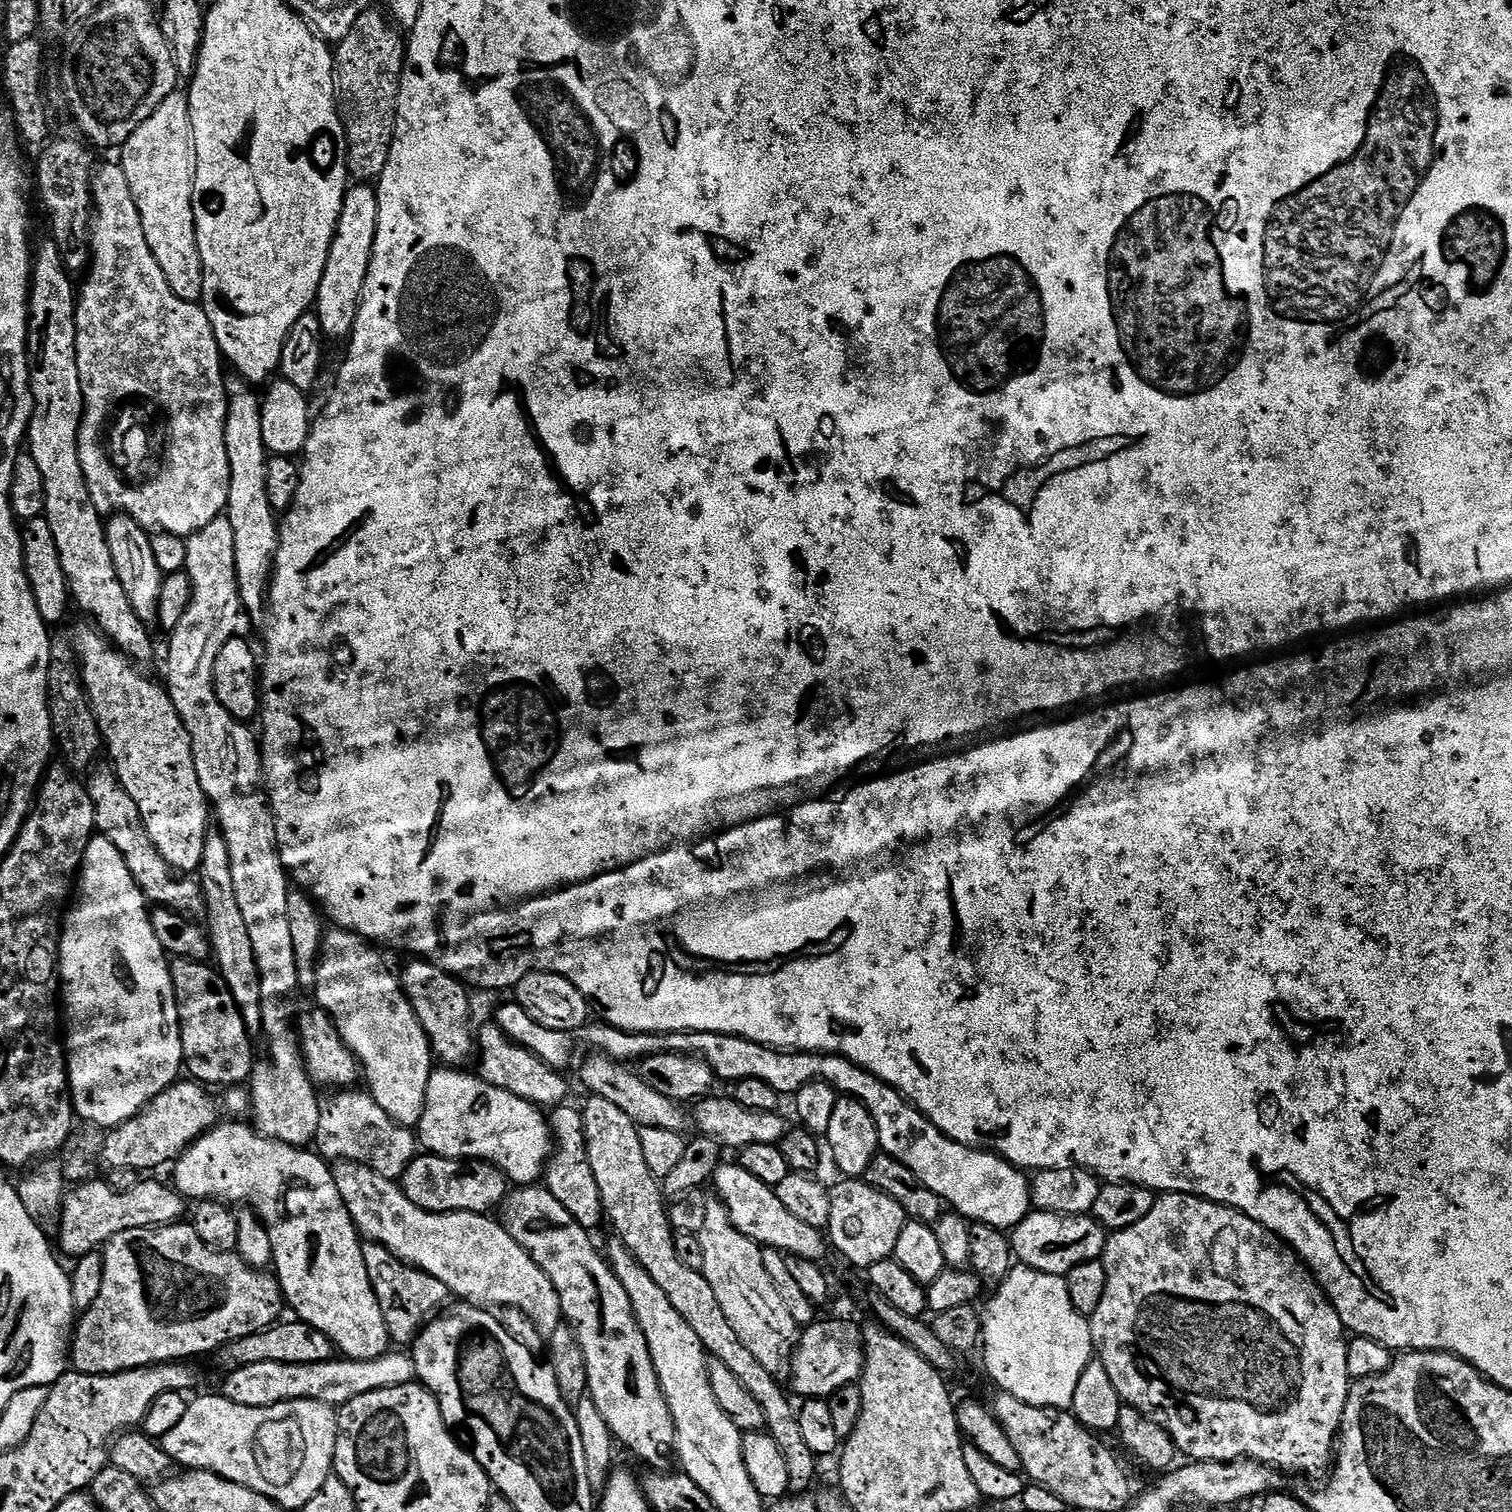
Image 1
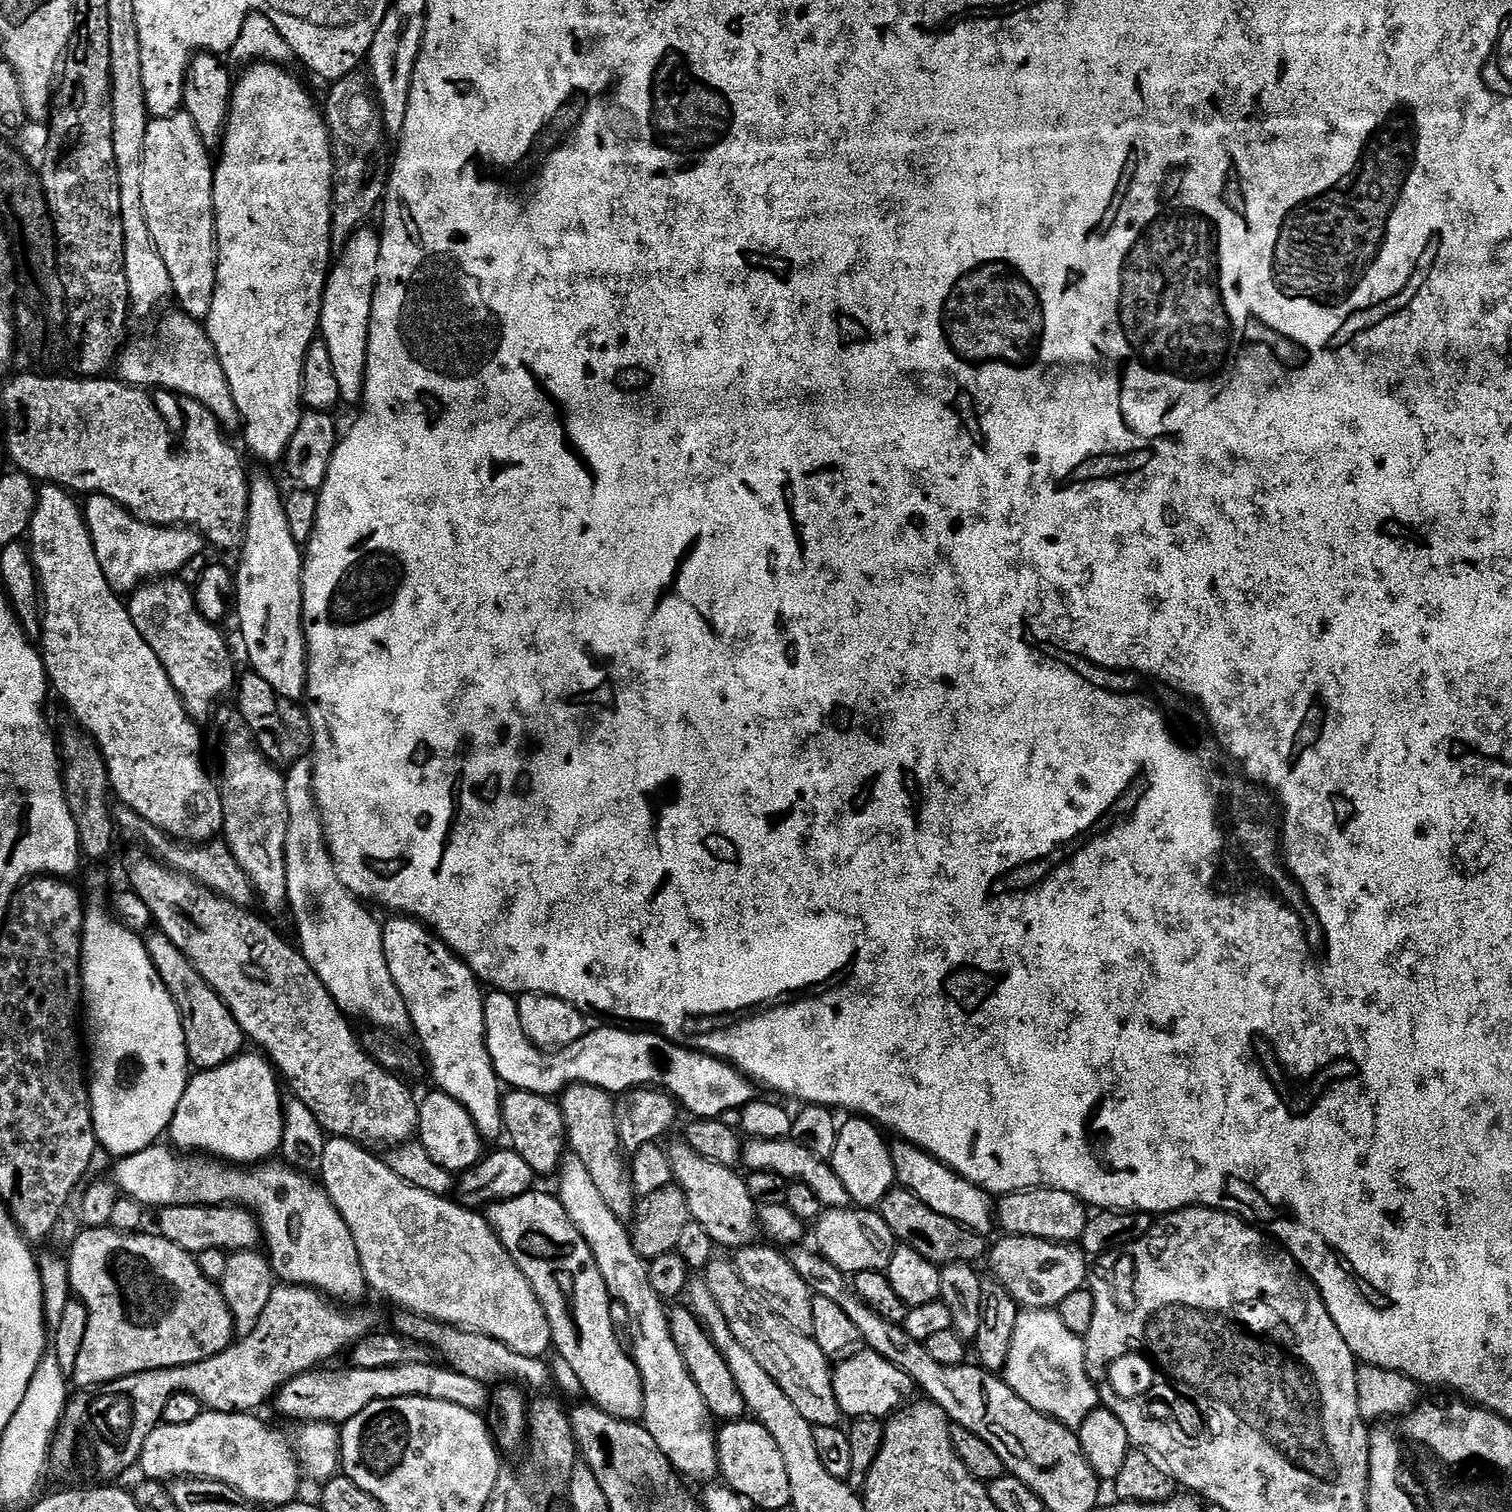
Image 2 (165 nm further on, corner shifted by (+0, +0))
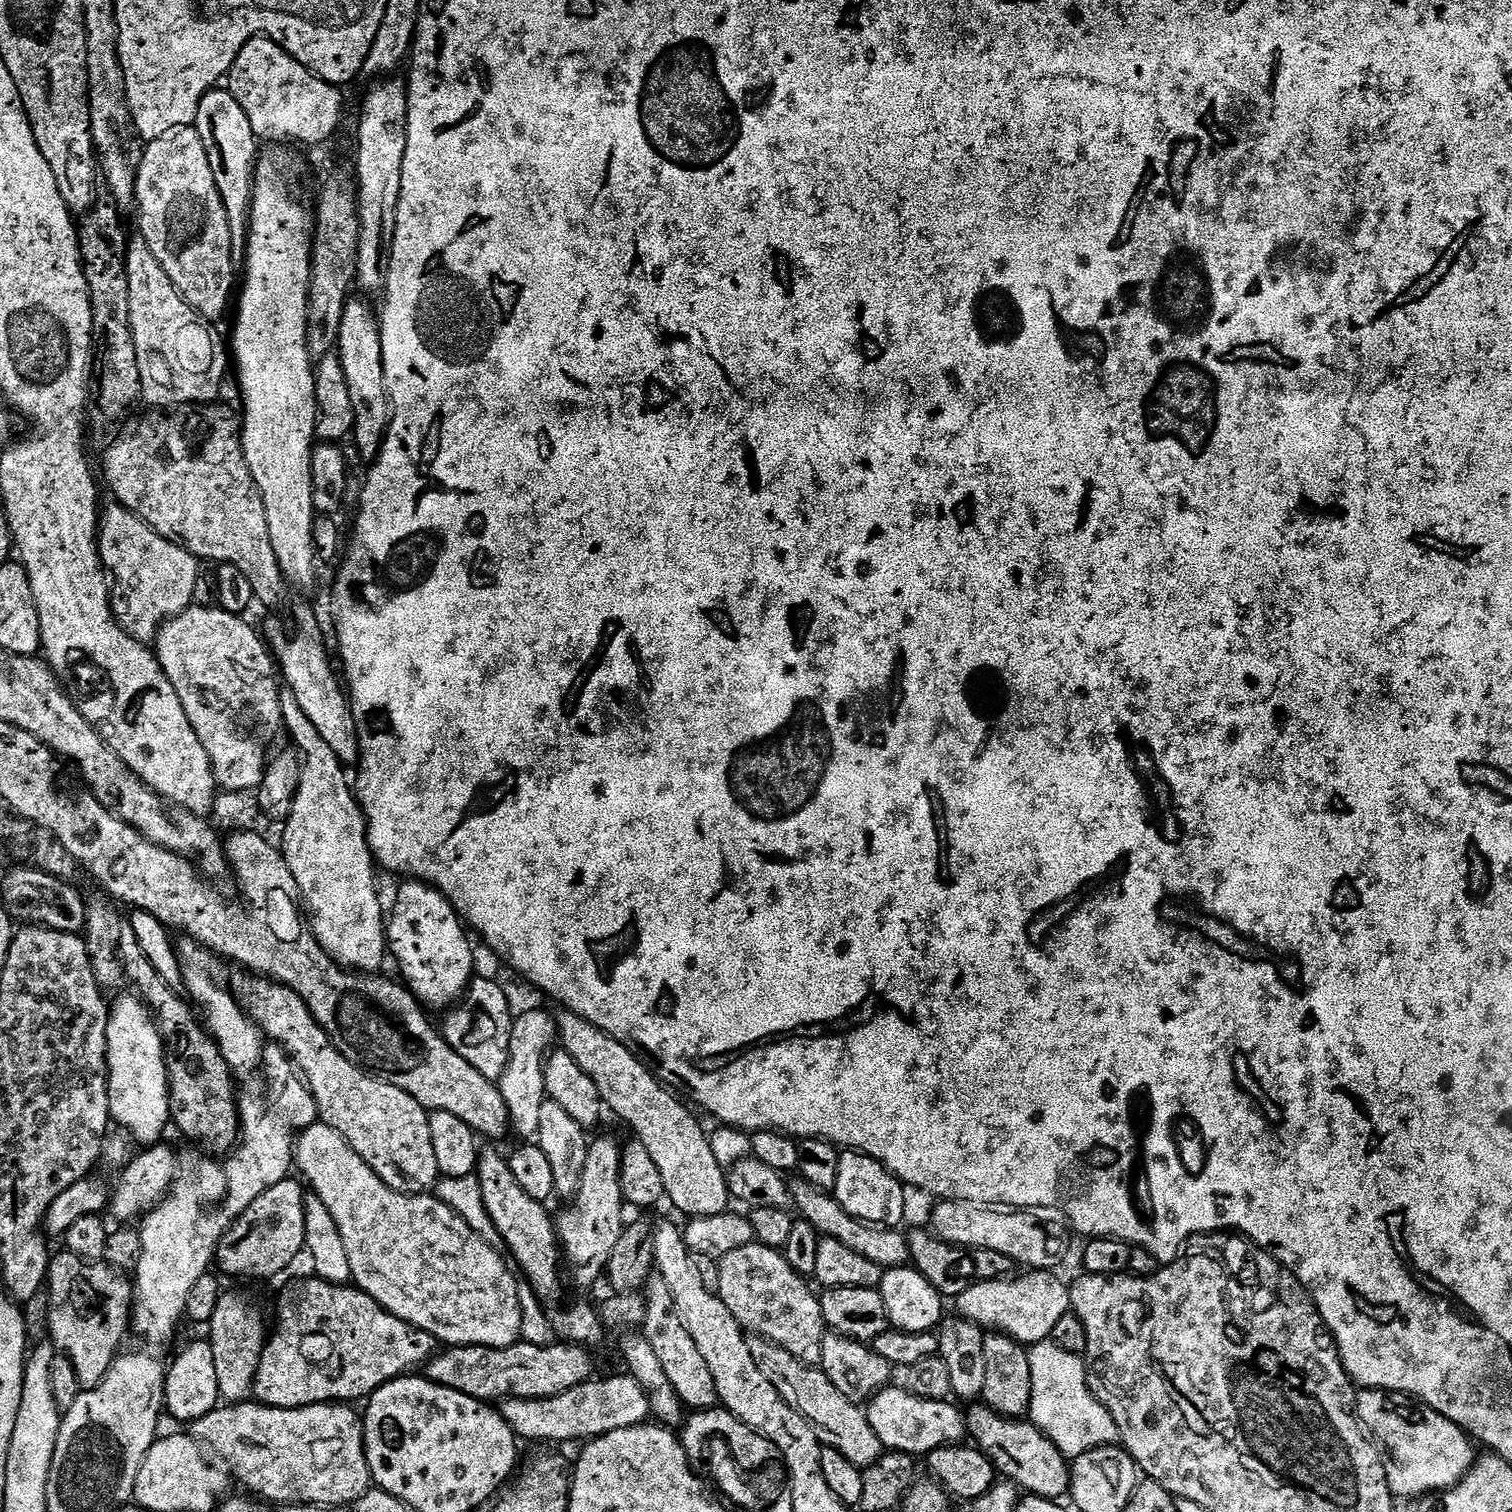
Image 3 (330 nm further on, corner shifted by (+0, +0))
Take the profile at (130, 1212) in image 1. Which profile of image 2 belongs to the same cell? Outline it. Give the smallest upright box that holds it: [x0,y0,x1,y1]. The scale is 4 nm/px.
[158,1204,262,1254]

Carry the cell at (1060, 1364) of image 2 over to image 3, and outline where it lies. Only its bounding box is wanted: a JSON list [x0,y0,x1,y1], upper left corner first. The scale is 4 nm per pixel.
[1027,1339,1121,1458]

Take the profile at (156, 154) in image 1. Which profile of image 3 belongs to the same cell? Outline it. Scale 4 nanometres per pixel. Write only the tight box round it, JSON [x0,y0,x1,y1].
[134,127,238,321]

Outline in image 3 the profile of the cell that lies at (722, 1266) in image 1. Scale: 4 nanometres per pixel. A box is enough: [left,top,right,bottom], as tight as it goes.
[748,1335,886,1470]

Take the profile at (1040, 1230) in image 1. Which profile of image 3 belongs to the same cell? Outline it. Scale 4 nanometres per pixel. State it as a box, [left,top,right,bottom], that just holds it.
[954,1270,1072,1346]

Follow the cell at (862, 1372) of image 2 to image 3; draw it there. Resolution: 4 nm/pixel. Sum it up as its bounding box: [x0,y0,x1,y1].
[866,1386,966,1458]

